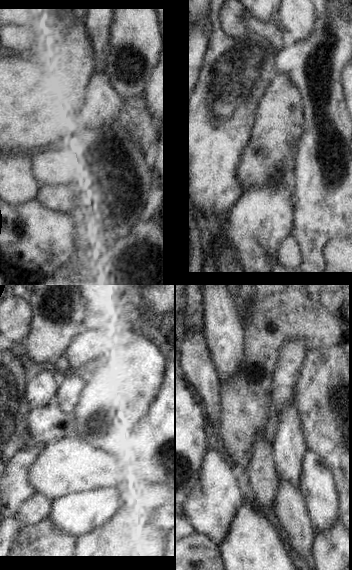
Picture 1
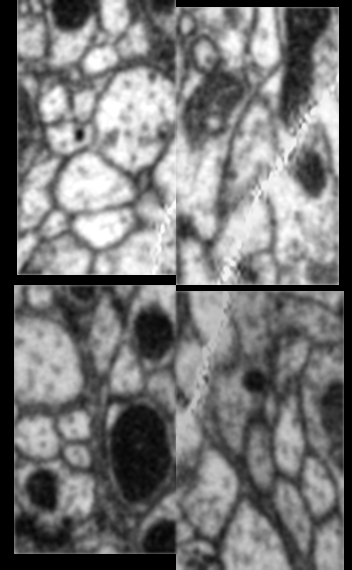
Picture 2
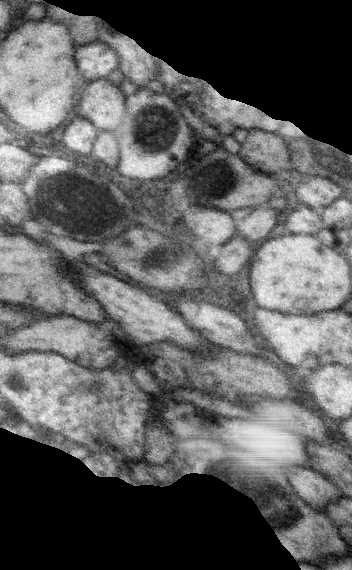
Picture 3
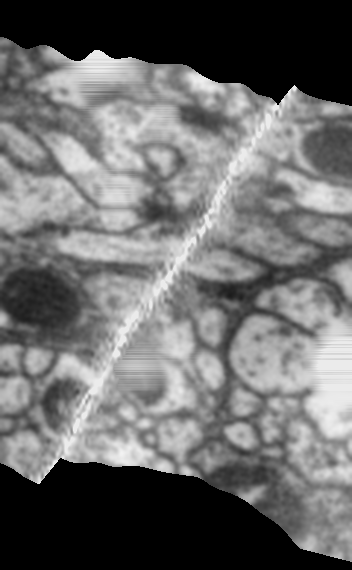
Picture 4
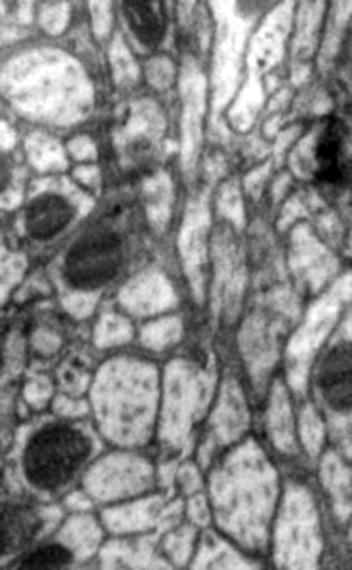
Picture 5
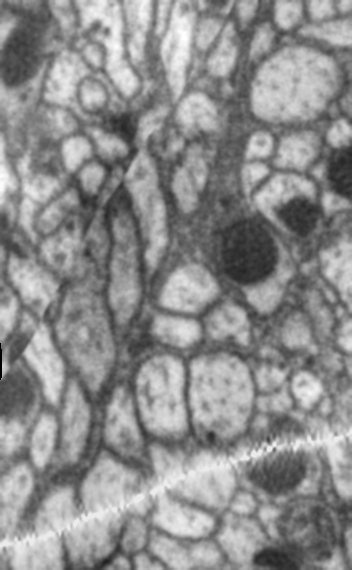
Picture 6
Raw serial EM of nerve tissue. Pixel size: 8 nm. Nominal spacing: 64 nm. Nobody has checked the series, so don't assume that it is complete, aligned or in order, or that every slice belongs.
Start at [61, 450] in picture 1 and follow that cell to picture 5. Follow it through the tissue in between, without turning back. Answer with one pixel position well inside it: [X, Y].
[120, 475]

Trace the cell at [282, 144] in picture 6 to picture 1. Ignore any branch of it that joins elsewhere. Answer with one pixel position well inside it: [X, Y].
[10, 178]

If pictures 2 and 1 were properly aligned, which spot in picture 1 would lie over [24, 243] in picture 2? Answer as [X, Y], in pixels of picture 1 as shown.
[11, 524]

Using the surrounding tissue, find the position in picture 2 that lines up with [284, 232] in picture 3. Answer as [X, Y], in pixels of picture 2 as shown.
[101, 83]

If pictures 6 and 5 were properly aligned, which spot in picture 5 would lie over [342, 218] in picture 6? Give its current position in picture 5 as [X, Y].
[4, 218]

